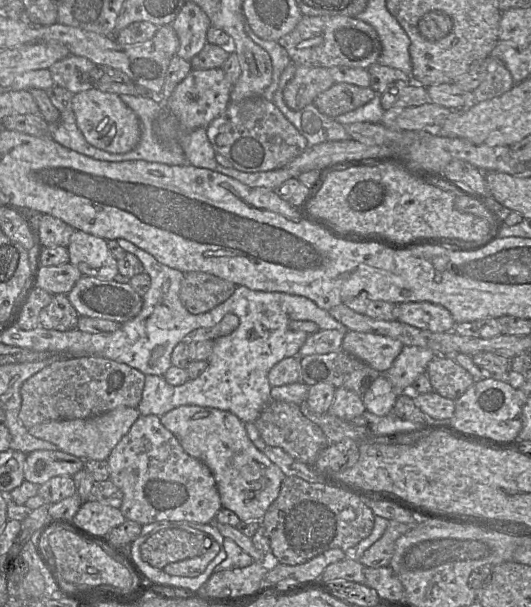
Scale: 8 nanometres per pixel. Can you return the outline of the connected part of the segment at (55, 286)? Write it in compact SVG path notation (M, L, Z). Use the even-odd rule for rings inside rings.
M69 262L58 266L42 266L37 287L54 295L68 294L81 276L80 270Z

